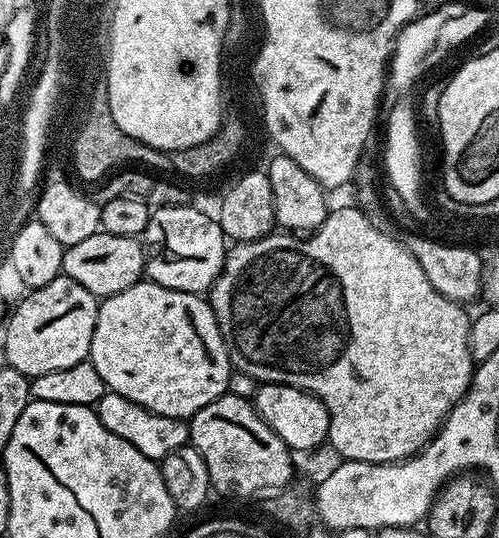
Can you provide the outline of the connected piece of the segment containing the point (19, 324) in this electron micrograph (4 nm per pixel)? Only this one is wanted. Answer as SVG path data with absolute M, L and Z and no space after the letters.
M63 274L46 282L46 286L31 289L27 295L7 317L8 329L4 332L2 350L6 358L10 358L10 366L31 378L50 374L50 370L66 370L66 366L89 359L88 351L96 325L97 297Z

